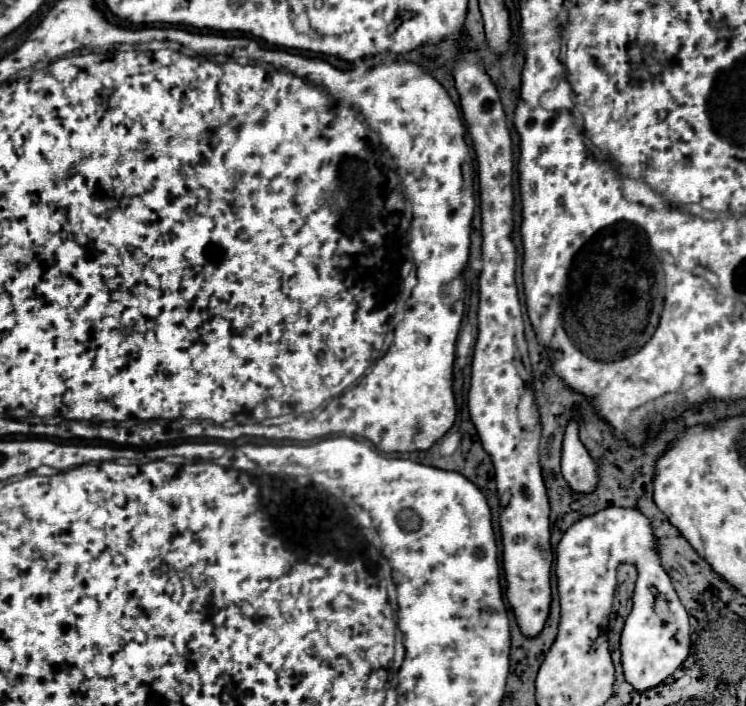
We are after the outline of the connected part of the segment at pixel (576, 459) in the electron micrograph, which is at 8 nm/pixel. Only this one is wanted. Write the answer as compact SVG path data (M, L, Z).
M570 422L564 434L562 474L574 492L592 492L598 482L596 464L580 441L576 422Z

